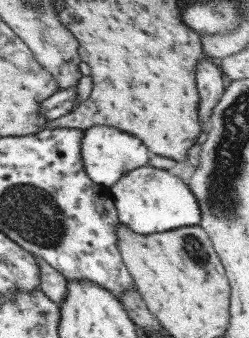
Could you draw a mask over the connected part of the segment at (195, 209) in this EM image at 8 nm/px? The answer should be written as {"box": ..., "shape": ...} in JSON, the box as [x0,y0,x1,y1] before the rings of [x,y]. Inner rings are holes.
{"box":[110,164,201,234],"shape":[[[149,164],[135,168],[113,184],[110,194],[118,212],[118,220],[130,226],[137,234],[167,232],[200,224],[201,209],[198,200],[188,185],[168,170]]]}

